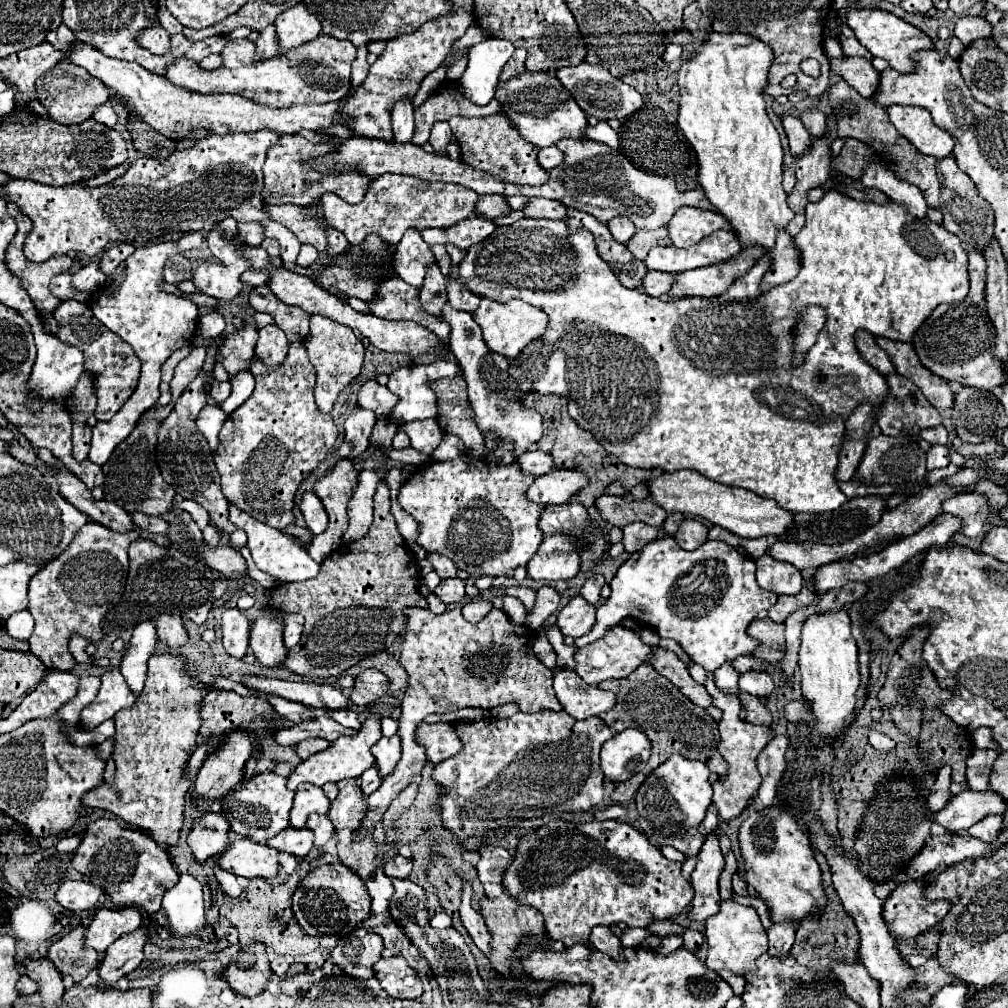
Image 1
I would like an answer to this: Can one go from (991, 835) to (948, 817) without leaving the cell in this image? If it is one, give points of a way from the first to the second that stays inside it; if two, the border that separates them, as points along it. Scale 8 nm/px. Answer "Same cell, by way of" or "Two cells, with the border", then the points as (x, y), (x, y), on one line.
Two cells, with the border (965, 833), (971, 826), (980, 822), (983, 818), (990, 815), (1002, 817)

